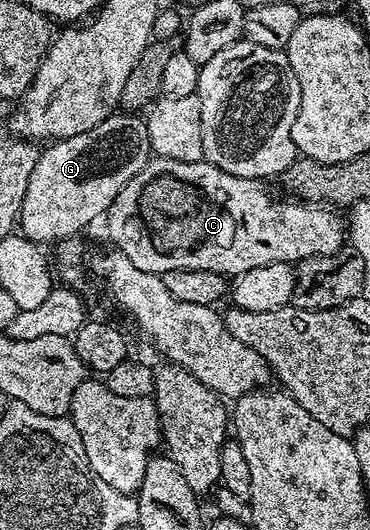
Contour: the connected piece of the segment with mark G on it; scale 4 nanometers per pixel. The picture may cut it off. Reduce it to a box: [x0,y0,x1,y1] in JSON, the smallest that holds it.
[18,113,152,245]

